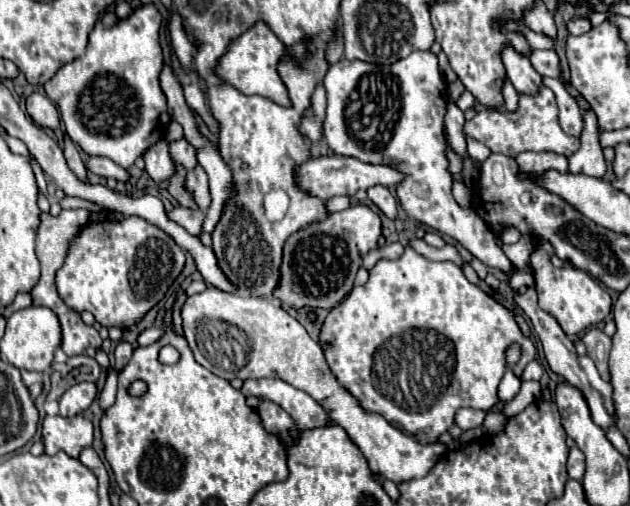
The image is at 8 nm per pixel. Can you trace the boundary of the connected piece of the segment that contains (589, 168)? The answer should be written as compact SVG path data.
M565 82L565 86L567 86L567 92L583 108L583 118L585 118L585 128L581 134L581 148L569 156L569 172L571 174L587 174L593 178L603 178L607 166L605 166L605 158L603 158L603 148L599 146L597 116L589 108L585 98L571 84Z

